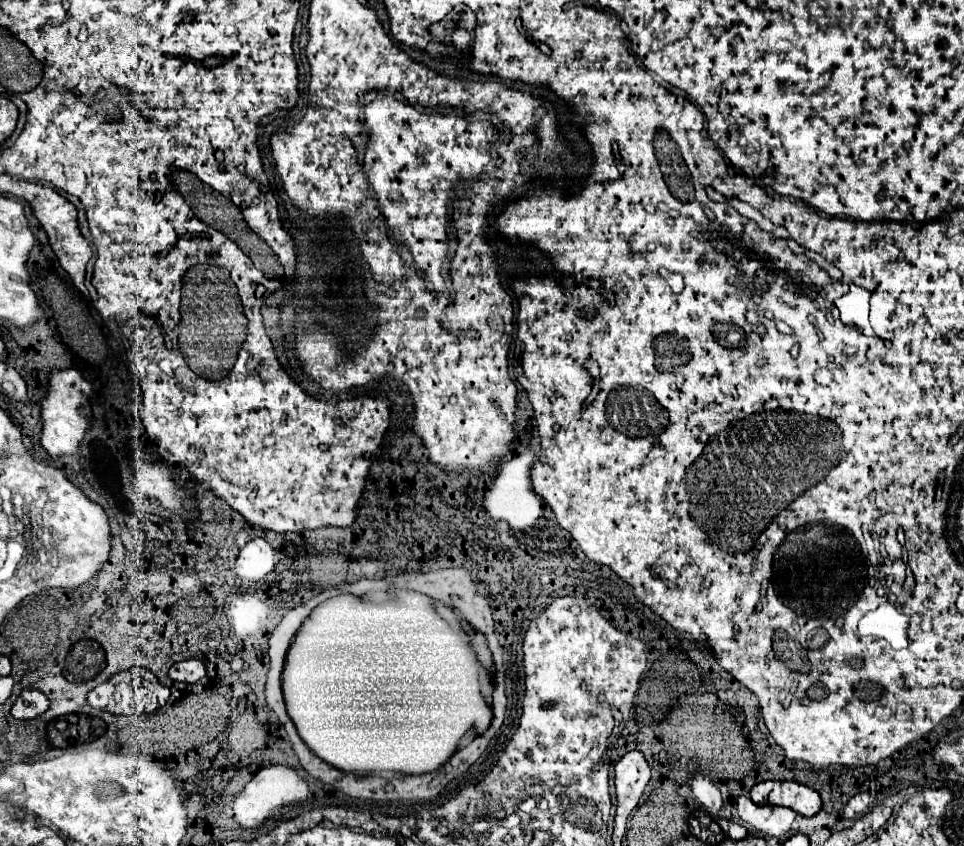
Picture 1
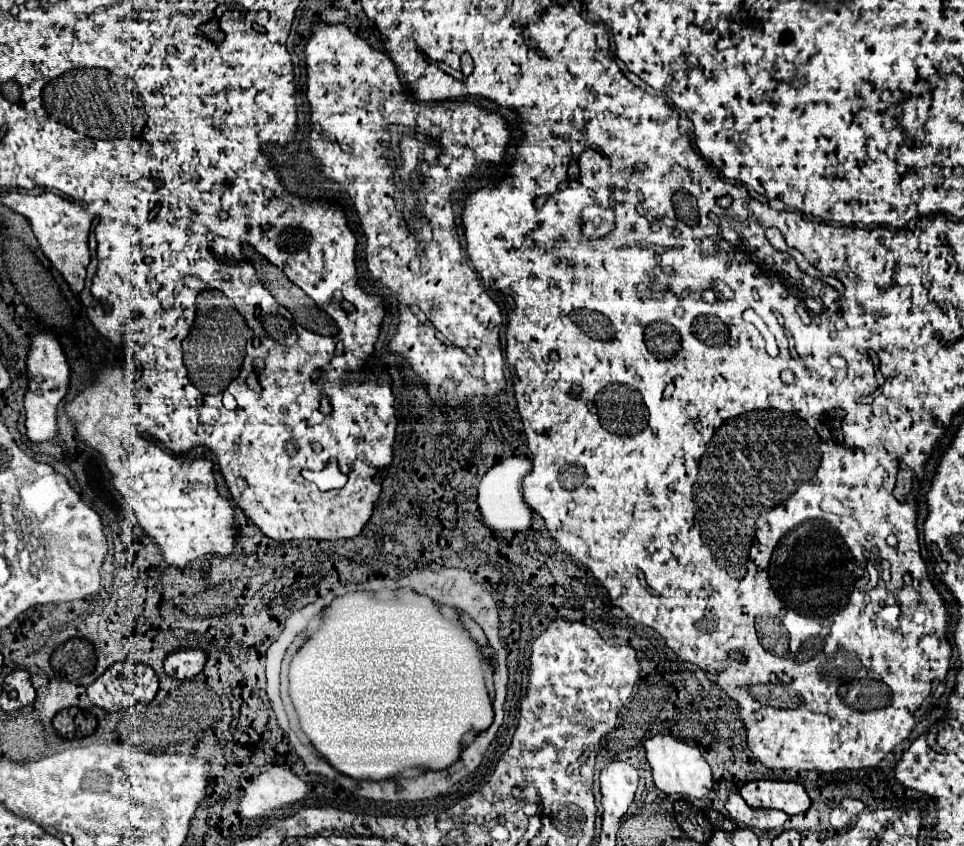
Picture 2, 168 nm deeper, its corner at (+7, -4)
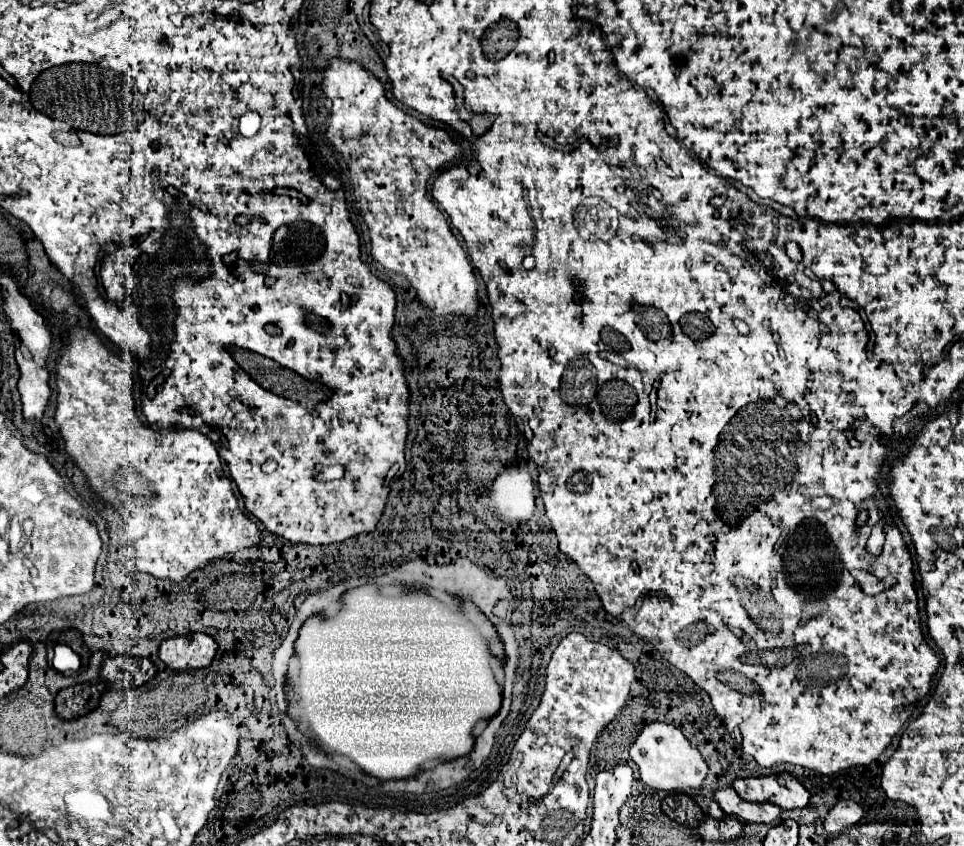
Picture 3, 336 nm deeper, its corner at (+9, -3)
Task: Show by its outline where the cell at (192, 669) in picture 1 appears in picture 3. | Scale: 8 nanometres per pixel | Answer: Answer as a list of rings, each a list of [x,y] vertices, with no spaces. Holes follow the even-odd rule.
[[[189,633],[169,637],[159,647],[159,659],[173,671],[183,669],[201,669],[209,667],[215,653],[217,643],[207,633]]]

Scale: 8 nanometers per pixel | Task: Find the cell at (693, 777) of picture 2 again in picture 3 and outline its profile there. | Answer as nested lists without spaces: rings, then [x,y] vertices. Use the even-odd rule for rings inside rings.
[[[649,723],[641,729],[635,743],[629,749],[631,759],[639,767],[641,781],[653,789],[665,791],[685,791],[685,789],[699,789],[707,775],[707,763],[703,761],[701,753],[685,739],[685,735],[669,725],[669,723]],[[647,745],[647,753],[645,753]]]

